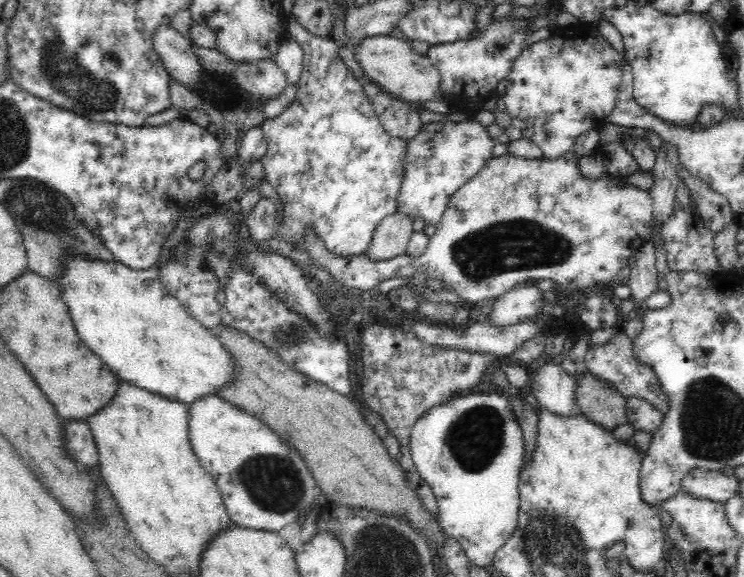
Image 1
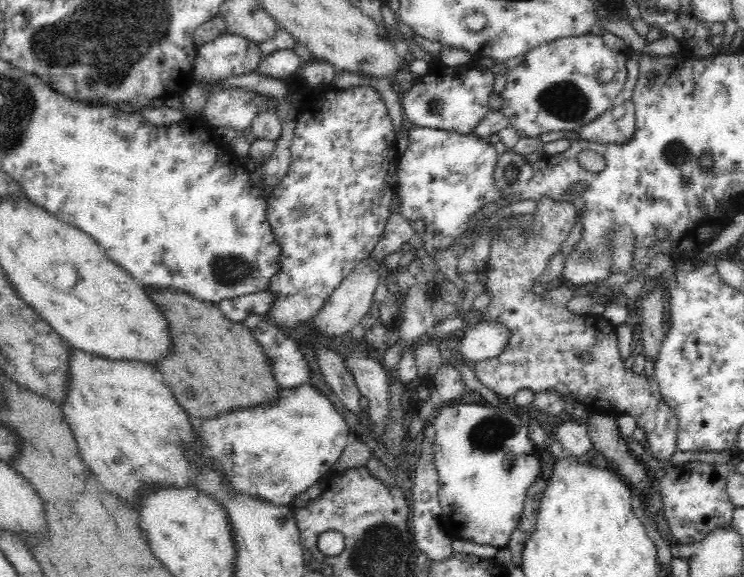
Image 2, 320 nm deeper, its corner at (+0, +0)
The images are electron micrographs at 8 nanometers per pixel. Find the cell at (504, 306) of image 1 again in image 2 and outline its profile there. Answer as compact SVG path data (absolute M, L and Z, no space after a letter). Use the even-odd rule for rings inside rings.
M492 321L470 327L456 344L456 351L463 362L477 363L498 356L510 333L506 327Z

